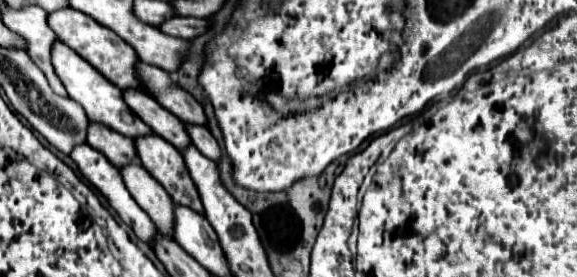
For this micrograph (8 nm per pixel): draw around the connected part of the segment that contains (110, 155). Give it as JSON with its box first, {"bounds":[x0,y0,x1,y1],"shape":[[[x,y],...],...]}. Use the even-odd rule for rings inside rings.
{"bounds":[88,122,138,168],"shape":[[[90,122],[88,144],[94,150],[102,152],[110,160],[110,164],[114,164],[116,168],[120,168],[122,164],[130,164],[130,160],[138,160],[138,154],[134,152],[134,140],[120,136],[114,130],[110,132],[110,128],[102,124]]]}

